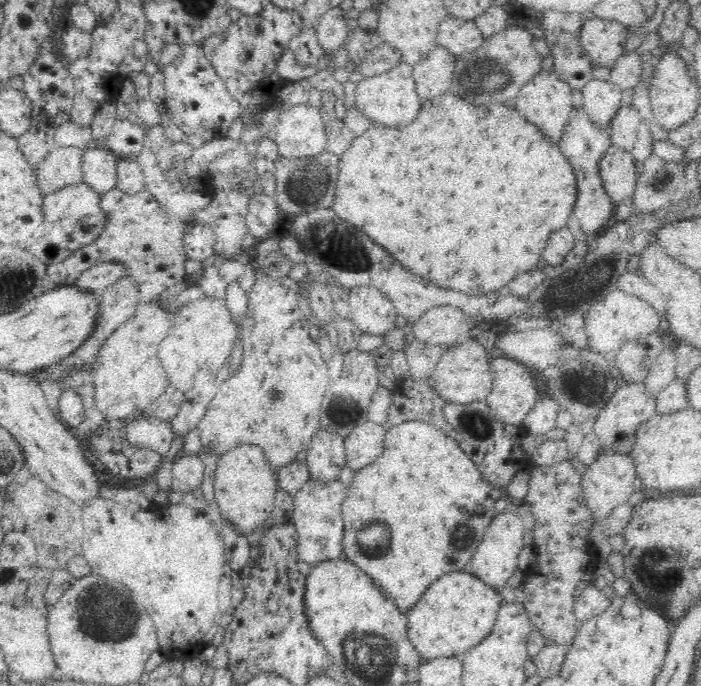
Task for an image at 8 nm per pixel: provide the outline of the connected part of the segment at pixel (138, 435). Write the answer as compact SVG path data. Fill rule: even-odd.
M158 418L134 420L123 427L124 439L140 448L148 448L171 456L175 453L171 423Z

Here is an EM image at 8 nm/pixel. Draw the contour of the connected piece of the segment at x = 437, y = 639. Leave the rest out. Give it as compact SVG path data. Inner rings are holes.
M446 574L436 584L428 586L414 608L404 613L408 614L408 638L418 654L428 660L462 654L480 644L492 632L496 612L504 604L502 600L504 596L500 596L496 588L484 584L484 581L472 574Z

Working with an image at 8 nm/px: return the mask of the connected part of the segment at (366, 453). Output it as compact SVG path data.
M374 417L366 420L363 424L356 427L352 434L345 438L345 456L347 468L350 472L358 472L376 460L378 453L378 442L382 442L382 436L387 429L387 424Z

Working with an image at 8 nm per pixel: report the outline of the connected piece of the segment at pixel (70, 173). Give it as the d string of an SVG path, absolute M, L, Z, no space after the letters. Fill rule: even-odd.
M64 146L63 148L53 147L50 149L50 152L38 163L34 165L36 182L41 184L45 192L57 191L60 190L61 187L72 186L73 184L77 184L83 182L83 174L81 174L81 156L83 155L84 150L88 149L90 146L86 146L86 148L77 148L77 146Z

